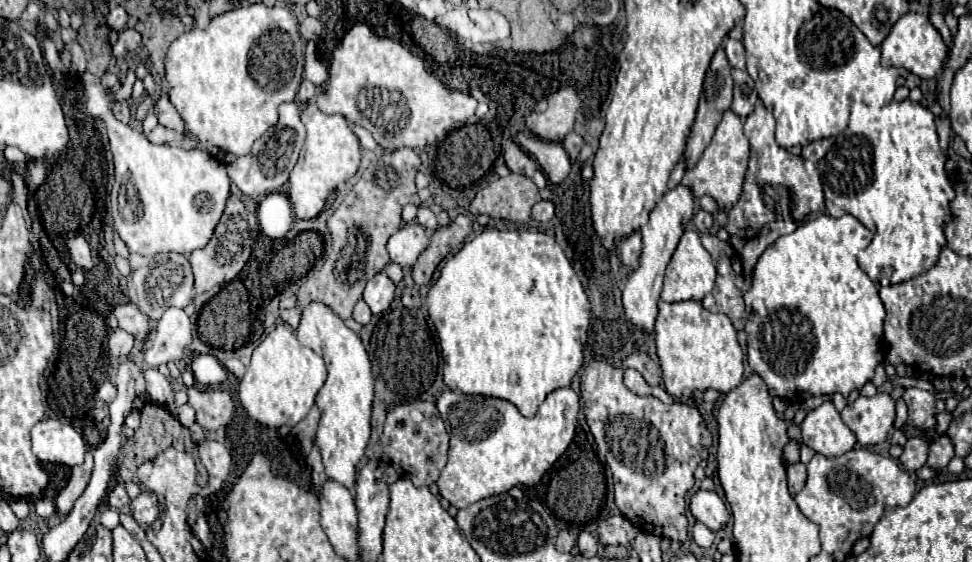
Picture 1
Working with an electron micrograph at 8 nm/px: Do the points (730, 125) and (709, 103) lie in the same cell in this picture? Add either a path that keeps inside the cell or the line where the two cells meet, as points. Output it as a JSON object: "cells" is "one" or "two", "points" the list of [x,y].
{"cells":"two","points":[[695,167],[700,157],[702,157],[704,149],[712,141],[716,127],[720,124],[723,114],[730,109]]}

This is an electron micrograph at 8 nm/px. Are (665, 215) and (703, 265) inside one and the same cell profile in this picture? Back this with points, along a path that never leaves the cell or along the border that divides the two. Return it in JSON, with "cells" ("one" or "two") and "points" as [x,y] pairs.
{"cells":"two","points":[[661,300],[664,275],[668,268],[668,263],[670,263],[670,259],[684,234],[685,228],[690,226]]}

